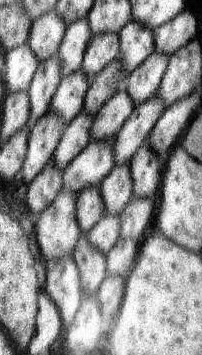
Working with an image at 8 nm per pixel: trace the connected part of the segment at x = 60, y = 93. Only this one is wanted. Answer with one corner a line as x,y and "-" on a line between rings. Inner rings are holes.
83,69
73,76
62,78
52,107
63,118
63,122
67,126
73,124
77,120
77,116
85,111
86,98
91,85
91,80

